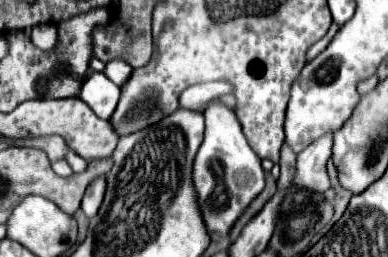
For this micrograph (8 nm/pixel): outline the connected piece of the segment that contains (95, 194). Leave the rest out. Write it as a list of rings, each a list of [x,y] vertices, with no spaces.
[[[99,176],[97,182],[91,182],[85,196],[83,196],[83,202],[81,202],[81,210],[85,212],[87,218],[93,218],[99,208],[101,208],[101,202],[103,202],[103,194],[105,194],[105,188],[107,188],[107,176]]]

